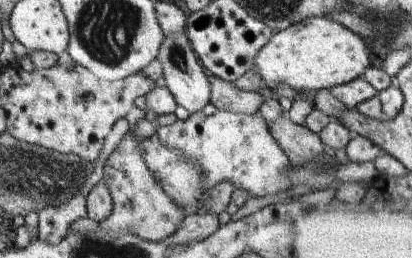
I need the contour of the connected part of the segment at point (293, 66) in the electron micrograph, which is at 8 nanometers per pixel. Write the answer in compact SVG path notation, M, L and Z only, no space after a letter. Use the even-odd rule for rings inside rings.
M309 17L306 22L273 33L270 41L257 53L254 68L270 89L284 83L298 92L311 89L317 92L350 83L362 76L371 65L368 52L364 38L345 25L330 17Z

